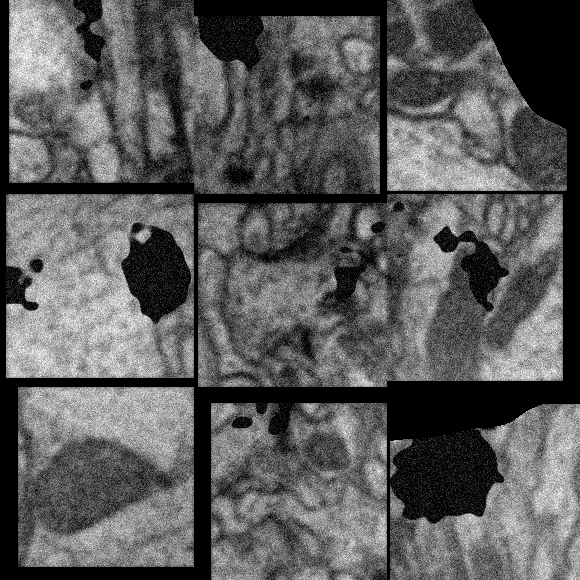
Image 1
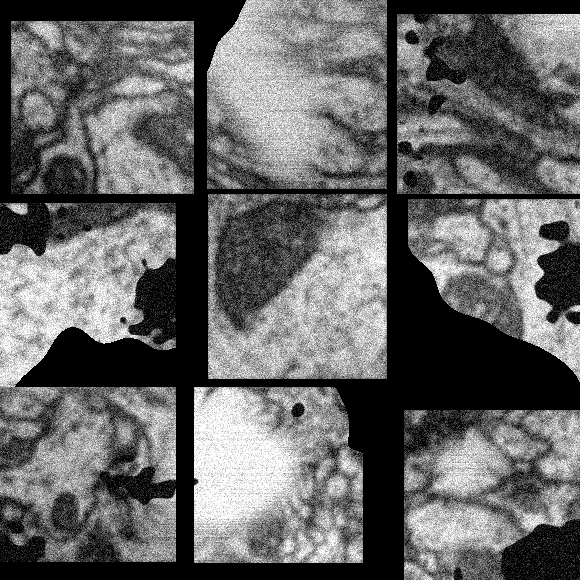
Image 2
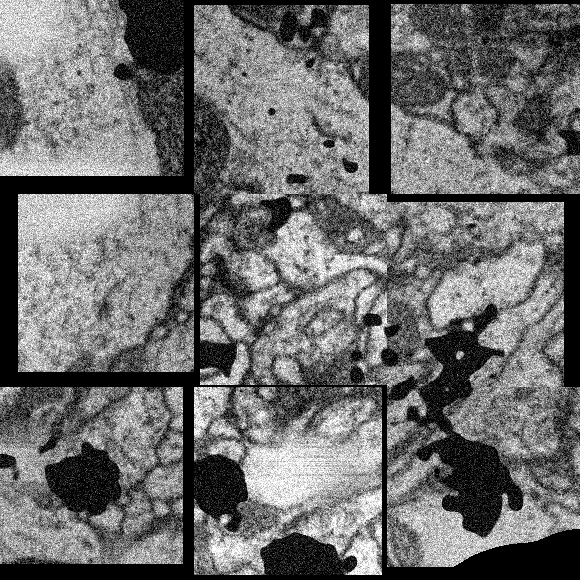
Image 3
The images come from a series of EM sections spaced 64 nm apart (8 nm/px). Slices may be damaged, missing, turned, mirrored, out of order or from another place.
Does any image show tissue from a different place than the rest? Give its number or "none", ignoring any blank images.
none

